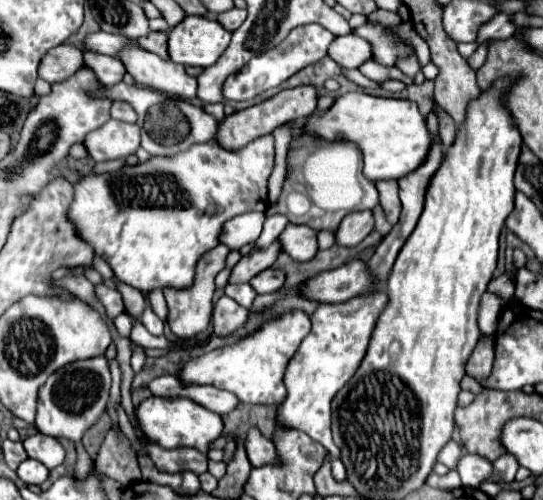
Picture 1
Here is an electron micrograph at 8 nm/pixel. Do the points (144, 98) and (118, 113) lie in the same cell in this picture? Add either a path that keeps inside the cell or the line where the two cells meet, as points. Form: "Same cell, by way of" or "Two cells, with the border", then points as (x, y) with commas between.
Two cells, with the border (113, 101), (120, 100), (123, 102), (130, 103), (130, 105), (136, 110), (136, 113), (138, 114), (137, 123)

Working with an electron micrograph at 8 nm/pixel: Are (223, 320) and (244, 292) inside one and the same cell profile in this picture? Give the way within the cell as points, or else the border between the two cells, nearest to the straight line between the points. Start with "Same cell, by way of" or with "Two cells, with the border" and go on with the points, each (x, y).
Two cells, with the border (225, 294), (228, 297), (234, 299), (234, 301), (236, 301), (236, 303), (239, 303), (242, 307), (245, 307), (246, 309), (250, 310)

